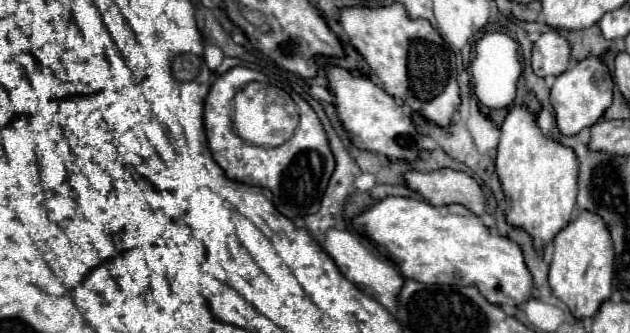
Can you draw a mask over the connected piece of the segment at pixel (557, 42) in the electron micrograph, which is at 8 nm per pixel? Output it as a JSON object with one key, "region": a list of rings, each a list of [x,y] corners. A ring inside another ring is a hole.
{"region":[[[556,30],[544,32],[532,48],[532,70],[536,76],[558,76],[568,68],[568,44]]]}

